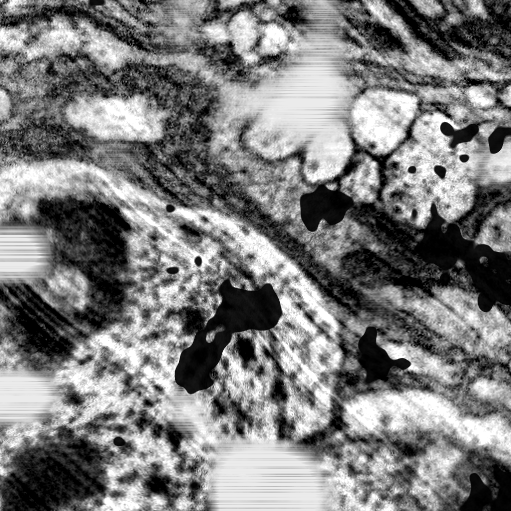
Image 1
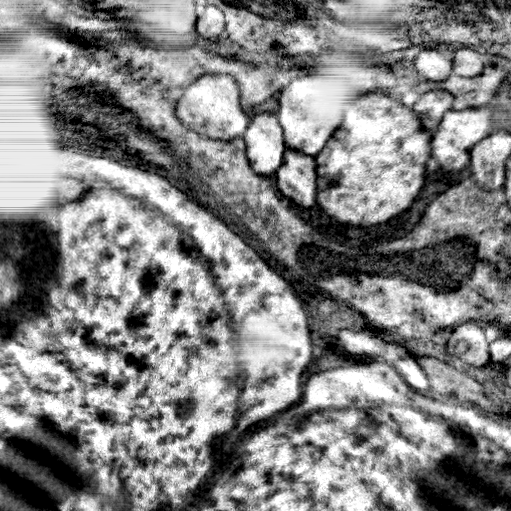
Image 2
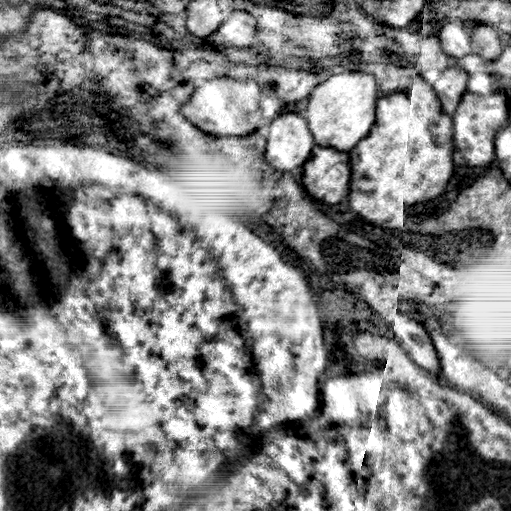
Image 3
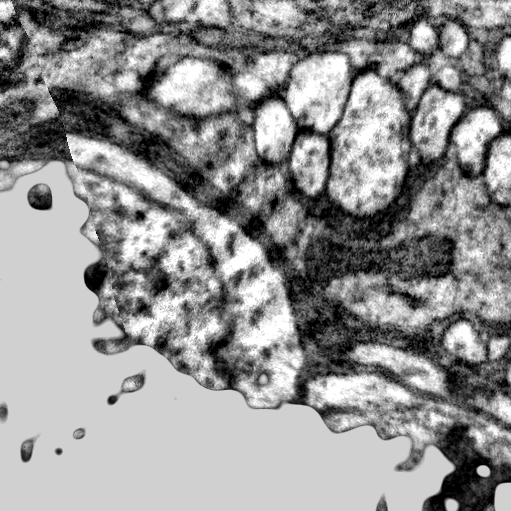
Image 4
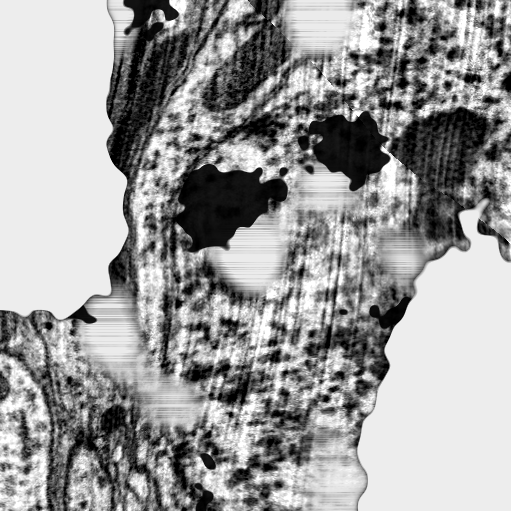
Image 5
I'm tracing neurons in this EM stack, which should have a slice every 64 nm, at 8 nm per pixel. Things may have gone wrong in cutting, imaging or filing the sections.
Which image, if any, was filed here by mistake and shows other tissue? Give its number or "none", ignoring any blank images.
5

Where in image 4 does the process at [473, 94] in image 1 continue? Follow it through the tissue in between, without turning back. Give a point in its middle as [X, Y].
[423, 38]

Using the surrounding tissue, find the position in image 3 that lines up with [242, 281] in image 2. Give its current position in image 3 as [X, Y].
[254, 279]

